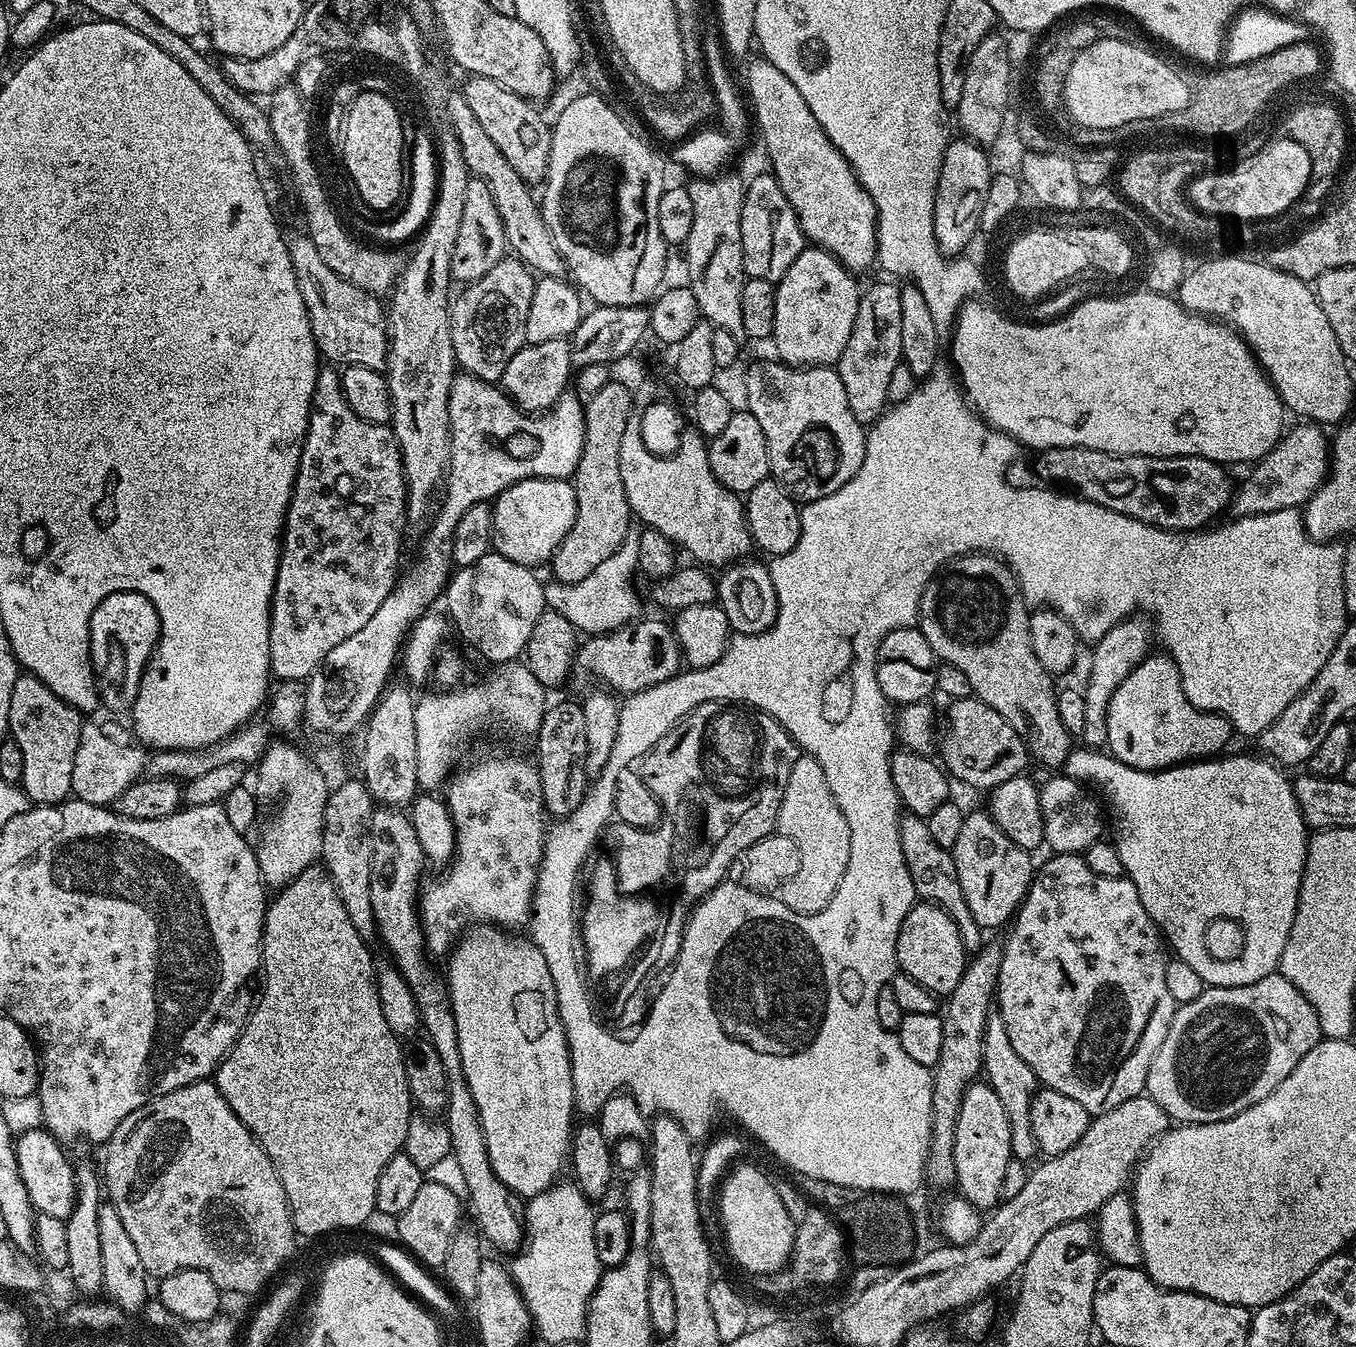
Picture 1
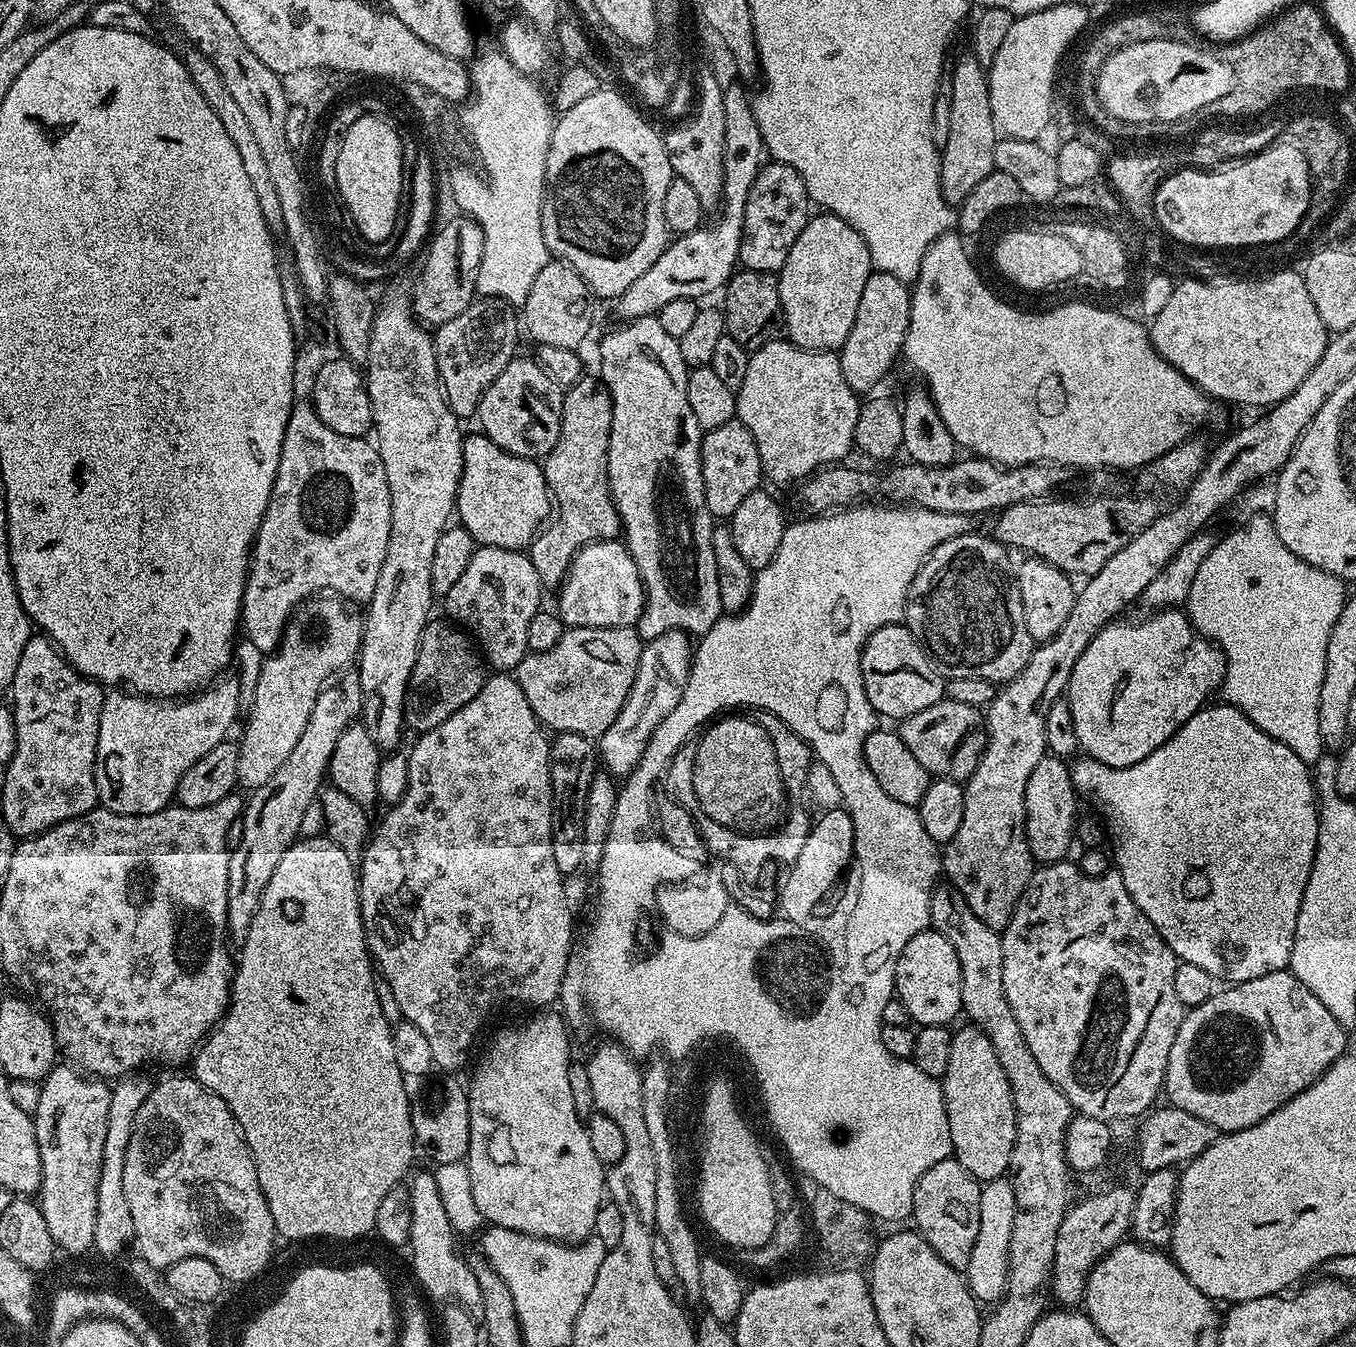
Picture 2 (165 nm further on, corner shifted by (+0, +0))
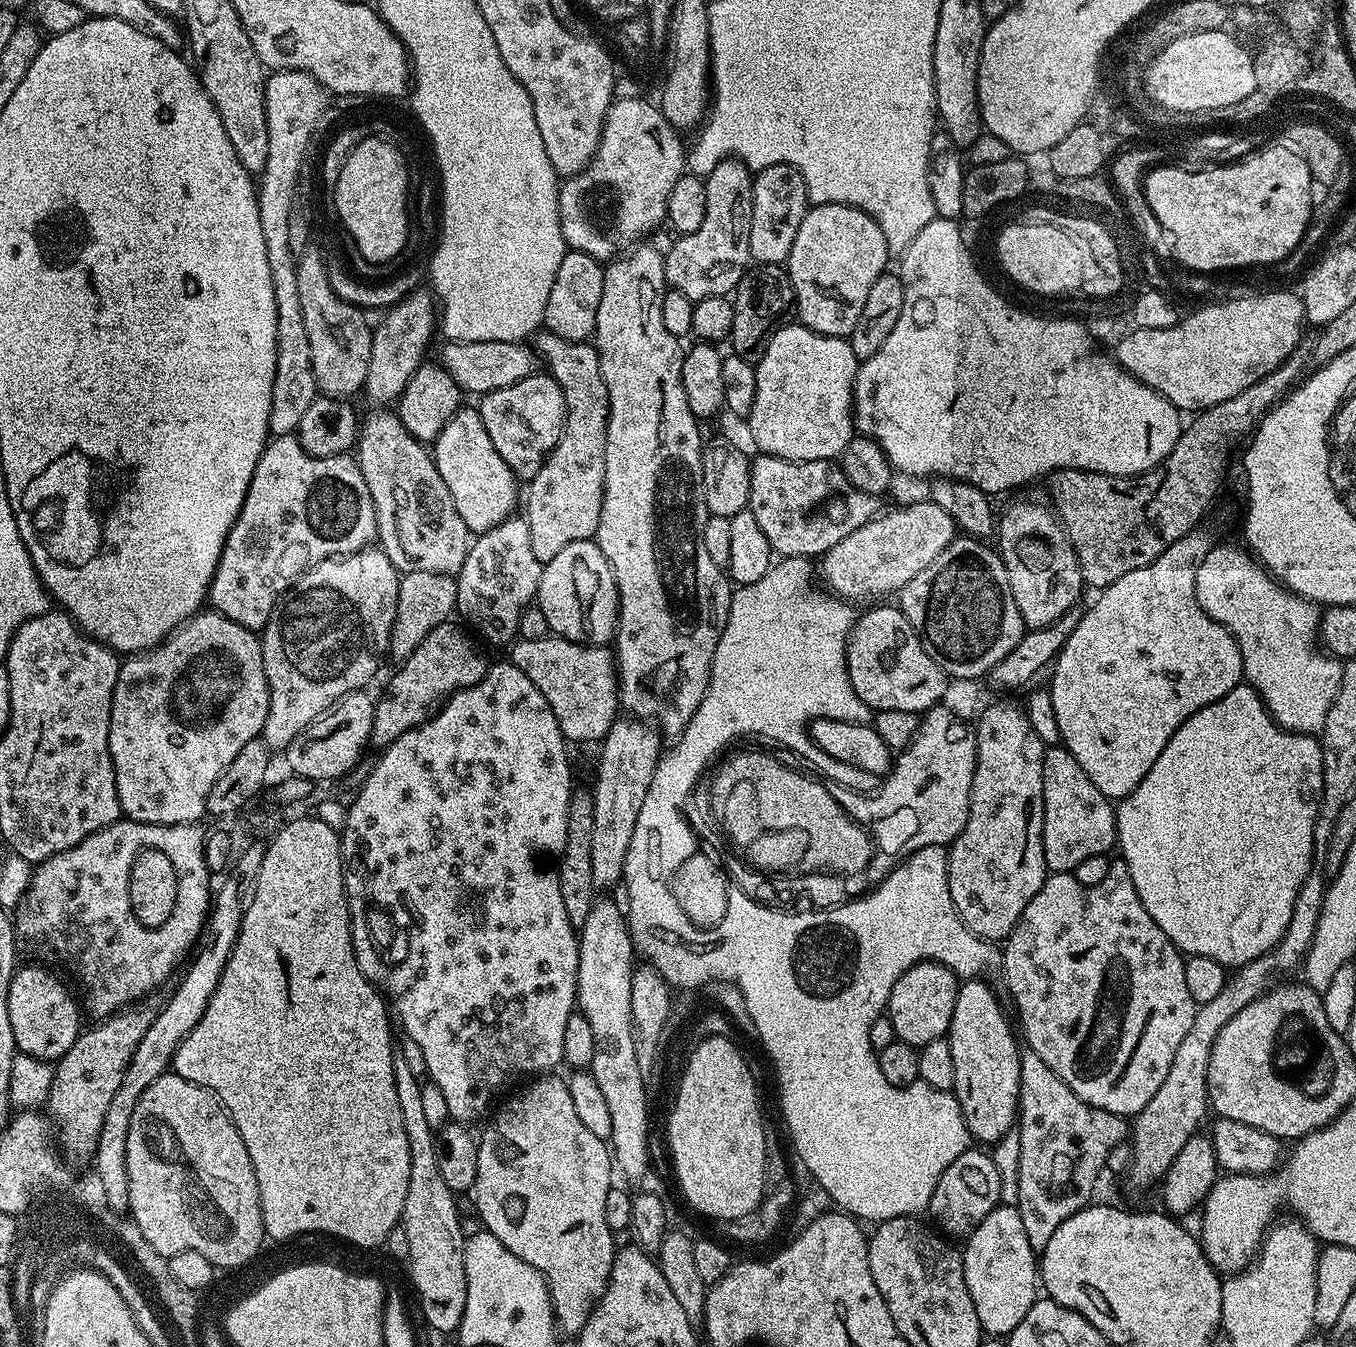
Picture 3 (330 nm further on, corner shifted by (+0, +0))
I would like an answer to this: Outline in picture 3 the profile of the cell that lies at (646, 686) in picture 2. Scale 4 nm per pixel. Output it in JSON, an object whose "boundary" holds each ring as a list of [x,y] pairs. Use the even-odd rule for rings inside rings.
{"boundary":[[[618,718],[604,739],[599,741],[596,788],[591,789],[594,834],[590,842],[590,862],[593,864],[596,890],[612,888],[615,884],[617,887],[621,883],[626,850],[630,850],[630,838],[634,838],[634,822],[638,822],[638,810],[642,810],[642,802],[646,802],[646,790],[650,790],[656,763],[662,755],[660,740],[661,733],[651,723],[635,718]]]}

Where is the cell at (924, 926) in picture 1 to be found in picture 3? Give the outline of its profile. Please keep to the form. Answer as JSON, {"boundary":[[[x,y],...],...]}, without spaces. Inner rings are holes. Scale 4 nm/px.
{"boundary":[[[919,960],[910,966],[910,970],[901,974],[898,982],[894,982],[886,1009],[896,1039],[903,1044],[911,1044],[917,1050],[924,1044],[945,1039],[954,1014],[957,987],[956,975],[936,960]]]}

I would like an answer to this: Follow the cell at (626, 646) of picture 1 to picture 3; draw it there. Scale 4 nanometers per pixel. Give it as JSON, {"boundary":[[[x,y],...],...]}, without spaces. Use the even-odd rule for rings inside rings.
{"boundary":[[[549,634],[543,640],[517,639],[511,645],[510,662],[542,690],[542,698],[550,702],[550,711],[558,718],[565,741],[593,740],[599,742],[618,719],[620,694],[615,655],[607,647],[585,642],[575,644],[561,636]]]}

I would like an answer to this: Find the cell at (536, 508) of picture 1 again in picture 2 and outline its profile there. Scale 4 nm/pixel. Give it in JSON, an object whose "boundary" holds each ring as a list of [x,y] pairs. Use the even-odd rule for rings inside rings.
{"boundary":[[[465,435],[464,473],[456,495],[455,515],[458,520],[460,516],[459,523],[475,538],[477,545],[486,548],[505,548],[515,552],[527,549],[550,516],[550,493],[543,467],[537,461],[527,460],[502,450],[488,436]]]}

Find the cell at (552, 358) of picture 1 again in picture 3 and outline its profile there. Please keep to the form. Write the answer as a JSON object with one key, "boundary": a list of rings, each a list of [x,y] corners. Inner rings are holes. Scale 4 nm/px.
{"boundary":[[[533,374],[514,382],[514,386],[502,386],[502,390],[483,393],[479,397],[478,411],[494,442],[494,450],[502,454],[502,462],[510,466],[517,481],[527,482],[542,470],[544,459],[560,441],[564,419],[568,417],[566,398],[562,386],[550,374]]]}

